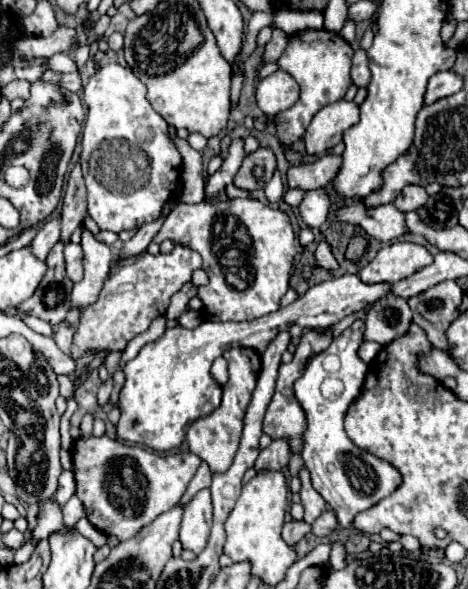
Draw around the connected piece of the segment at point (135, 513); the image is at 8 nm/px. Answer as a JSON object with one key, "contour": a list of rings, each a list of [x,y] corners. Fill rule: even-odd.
{"contour":[[[90,436],[88,440],[76,440],[72,446],[72,458],[76,476],[76,496],[82,500],[88,520],[100,532],[116,536],[118,540],[128,540],[136,536],[162,512],[174,508],[202,462],[192,452],[156,456],[146,448],[132,448],[108,436]],[[122,468],[132,468],[136,490],[128,488],[128,480],[126,474],[122,474]]]}

